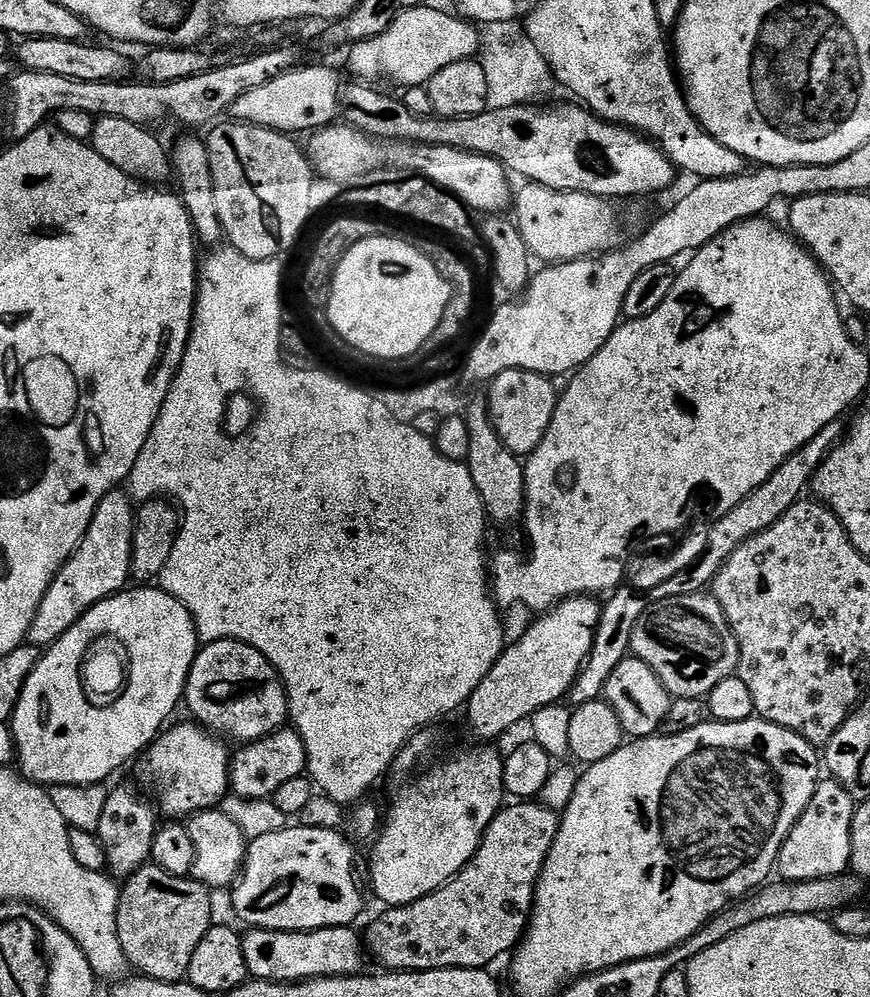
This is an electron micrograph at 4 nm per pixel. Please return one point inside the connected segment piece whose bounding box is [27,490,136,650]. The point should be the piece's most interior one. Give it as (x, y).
(101, 566)

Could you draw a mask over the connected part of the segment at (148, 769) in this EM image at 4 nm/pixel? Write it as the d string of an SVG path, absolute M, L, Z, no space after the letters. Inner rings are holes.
M187 723L161 731L160 735L148 745L139 761L140 768L144 771L145 782L152 787L151 795L159 811L163 815L165 812L168 818L176 822L191 818L197 812L215 809L230 792L228 775L232 766L230 748L229 752L227 748L229 745L199 724Z

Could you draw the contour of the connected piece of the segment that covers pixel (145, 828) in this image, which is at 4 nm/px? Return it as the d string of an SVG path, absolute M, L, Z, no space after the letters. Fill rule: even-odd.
M112 788L108 793L102 818L97 824L95 833L106 850L107 871L113 877L132 876L138 869L151 861L152 843L158 831L158 823L156 824L158 812L153 801L148 800L143 800L132 788Z

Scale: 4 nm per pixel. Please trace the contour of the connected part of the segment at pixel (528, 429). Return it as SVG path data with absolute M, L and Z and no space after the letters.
M506 370L491 380L487 389L489 392L486 393L488 413L498 438L502 438L502 442L515 456L531 456L538 442L546 438L546 430L550 430L558 399L558 388L552 384L555 383L549 377L526 370Z

